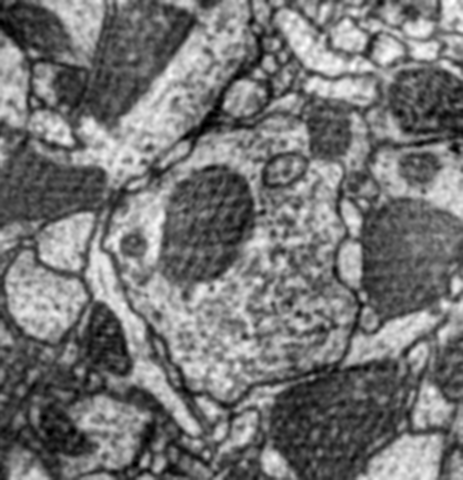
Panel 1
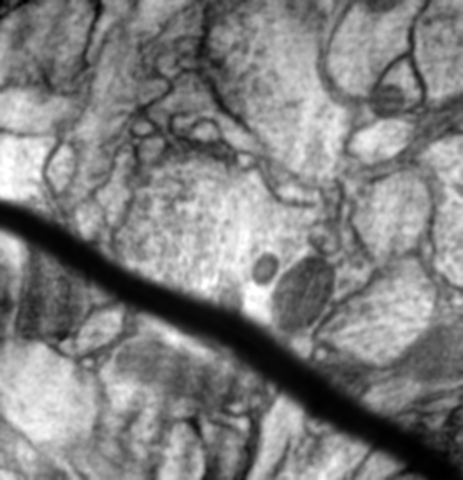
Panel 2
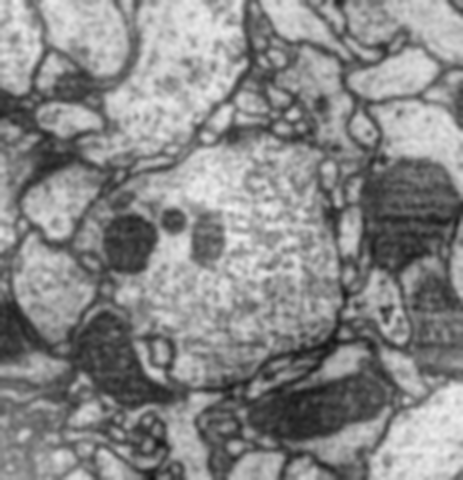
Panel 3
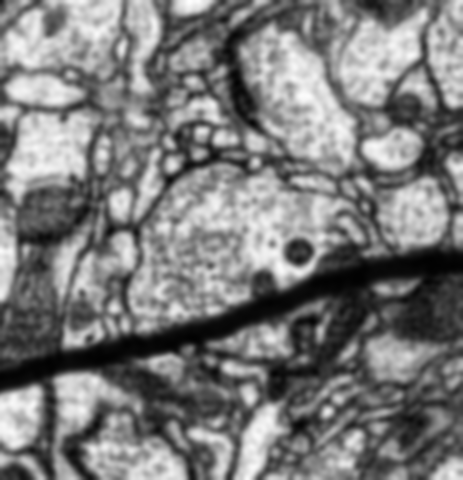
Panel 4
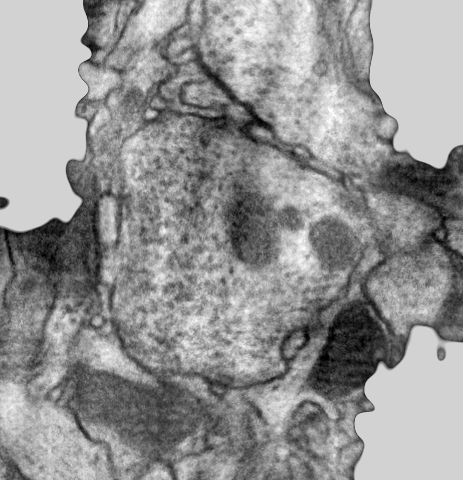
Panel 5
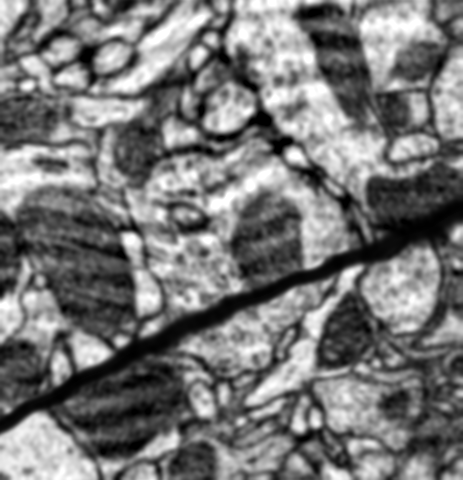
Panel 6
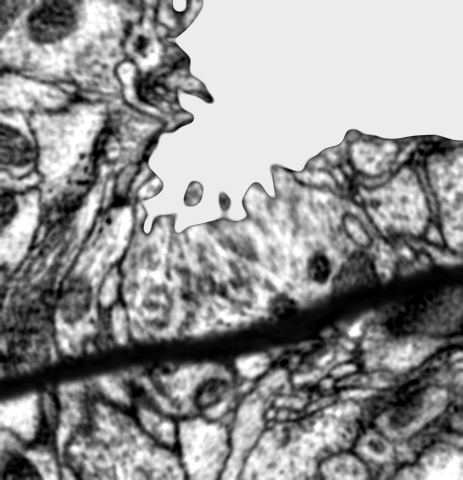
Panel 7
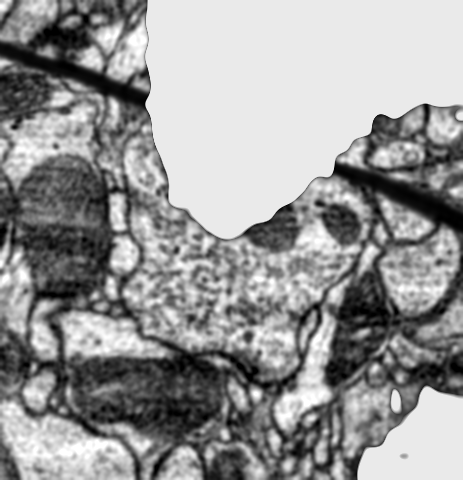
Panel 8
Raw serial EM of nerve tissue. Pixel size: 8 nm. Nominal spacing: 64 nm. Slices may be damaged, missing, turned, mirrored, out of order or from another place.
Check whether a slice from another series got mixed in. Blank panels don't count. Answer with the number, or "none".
none

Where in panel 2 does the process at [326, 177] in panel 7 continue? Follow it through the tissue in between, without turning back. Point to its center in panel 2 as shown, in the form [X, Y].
[292, 192]

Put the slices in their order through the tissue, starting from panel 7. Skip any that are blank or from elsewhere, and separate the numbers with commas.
7, 4, 2, 3, 5, 8, 6, 1

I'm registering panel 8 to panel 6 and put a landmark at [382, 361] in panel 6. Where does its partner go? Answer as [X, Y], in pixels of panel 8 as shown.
[394, 353]

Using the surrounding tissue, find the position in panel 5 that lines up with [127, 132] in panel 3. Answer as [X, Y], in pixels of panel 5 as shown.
[343, 138]

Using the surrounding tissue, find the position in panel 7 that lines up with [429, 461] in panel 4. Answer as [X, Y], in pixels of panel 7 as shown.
[416, 447]

